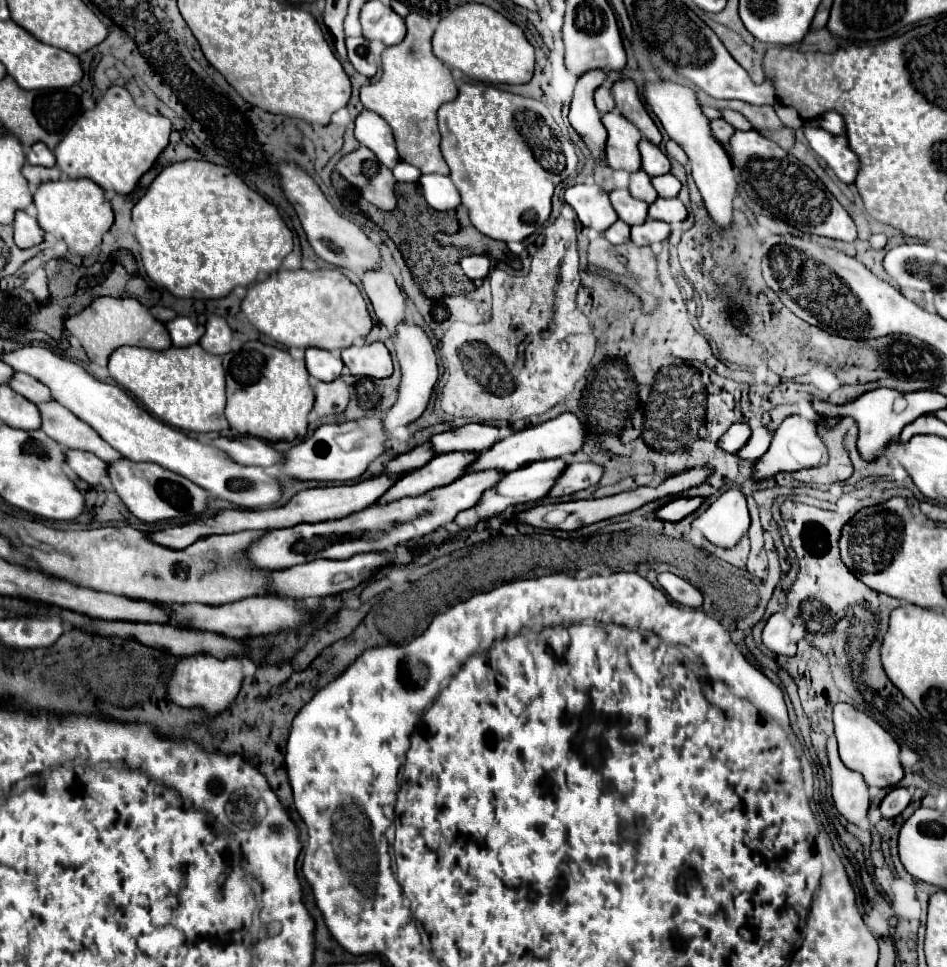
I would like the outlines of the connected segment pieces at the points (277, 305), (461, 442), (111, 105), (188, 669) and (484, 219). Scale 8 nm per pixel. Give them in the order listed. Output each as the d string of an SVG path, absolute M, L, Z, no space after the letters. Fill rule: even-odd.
M281 269L247 291L241 311L257 331L287 347L345 349L351 347L357 337L365 337L371 331L365 299L339 269Z
M469 423L459 429L433 435L429 439L435 455L453 453L453 451L481 453L483 449L489 449L489 445L493 445L495 441L499 441L499 429L481 423Z
M111 85L95 109L85 111L75 121L53 153L59 169L71 179L87 177L103 189L129 195L137 187L141 175L151 169L159 153L167 147L169 133L171 121L167 117L149 115L133 103L125 87Z
M195 653L179 657L173 673L167 681L167 699L183 709L199 709L205 711L209 717L217 717L235 701L243 683L241 663L235 657L219 659L209 653Z
M463 83L461 89L459 89L457 99L451 101L451 103L441 105L441 109L437 112L437 117L439 131L441 131L441 153L443 153L443 159L447 161L449 169L451 169L449 177L451 177L451 181L455 183L455 187L457 187L457 191L461 195L461 203L469 211L469 219L471 219L473 227L477 231L481 231L483 235L487 235L491 239L497 239L497 241L505 241L505 243L523 241L533 231L537 231L549 219L553 189L563 179L561 171L575 171L575 167L577 167L577 155L573 151L573 143L563 133L563 129L553 121L549 109L541 101L535 101L535 99L529 99L529 97L521 97L521 95L513 95L513 93L507 93L507 91L499 91L499 89L495 89L491 85L485 85L485 83Z

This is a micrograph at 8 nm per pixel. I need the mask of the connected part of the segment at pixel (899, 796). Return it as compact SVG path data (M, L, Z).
M895 787L895 789L891 789L889 795L881 801L881 815L883 815L885 819L897 817L897 815L901 815L901 811L909 805L909 801L911 801L909 789Z

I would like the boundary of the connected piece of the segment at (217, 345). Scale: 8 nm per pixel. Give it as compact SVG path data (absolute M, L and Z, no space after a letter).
M221 315L207 317L205 335L201 337L199 345L213 355L225 355L231 351L231 329Z

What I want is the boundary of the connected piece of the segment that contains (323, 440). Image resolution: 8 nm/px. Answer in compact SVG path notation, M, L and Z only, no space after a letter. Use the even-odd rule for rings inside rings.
M377 411L375 417L341 425L321 425L311 437L283 455L283 475L299 481L357 481L365 473L367 465L383 453L387 435L381 429L381 413L383 411Z

